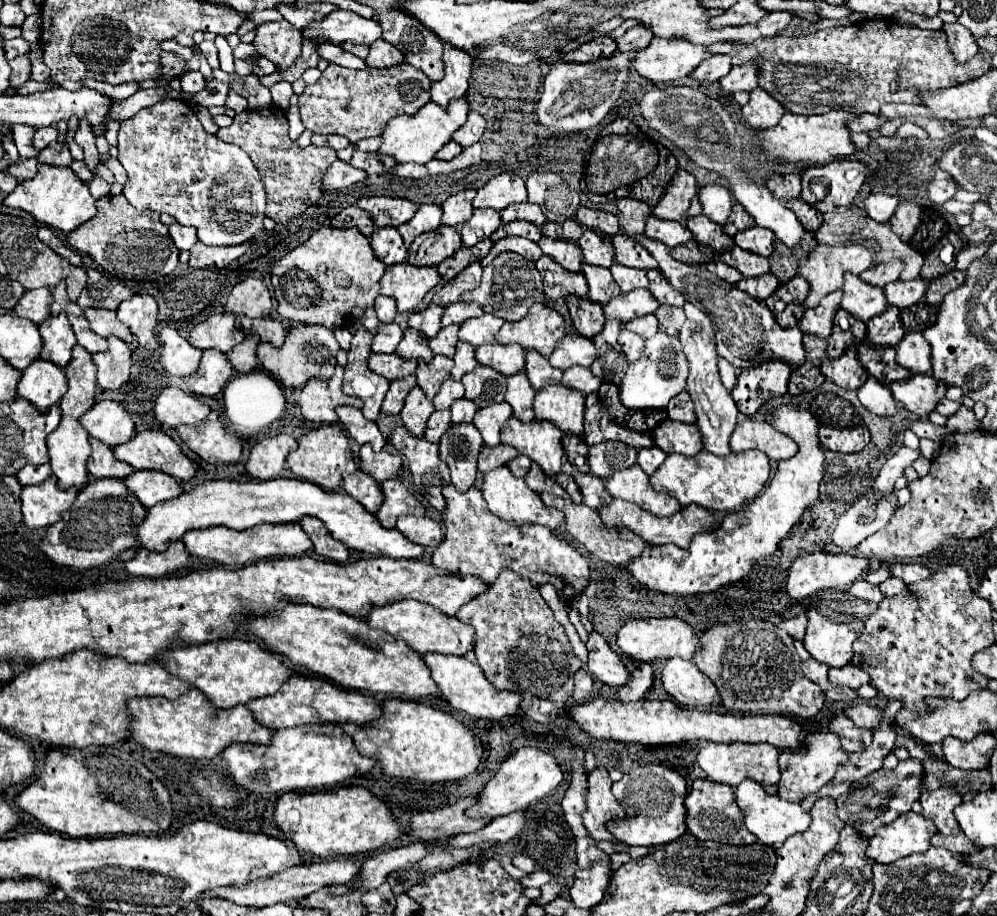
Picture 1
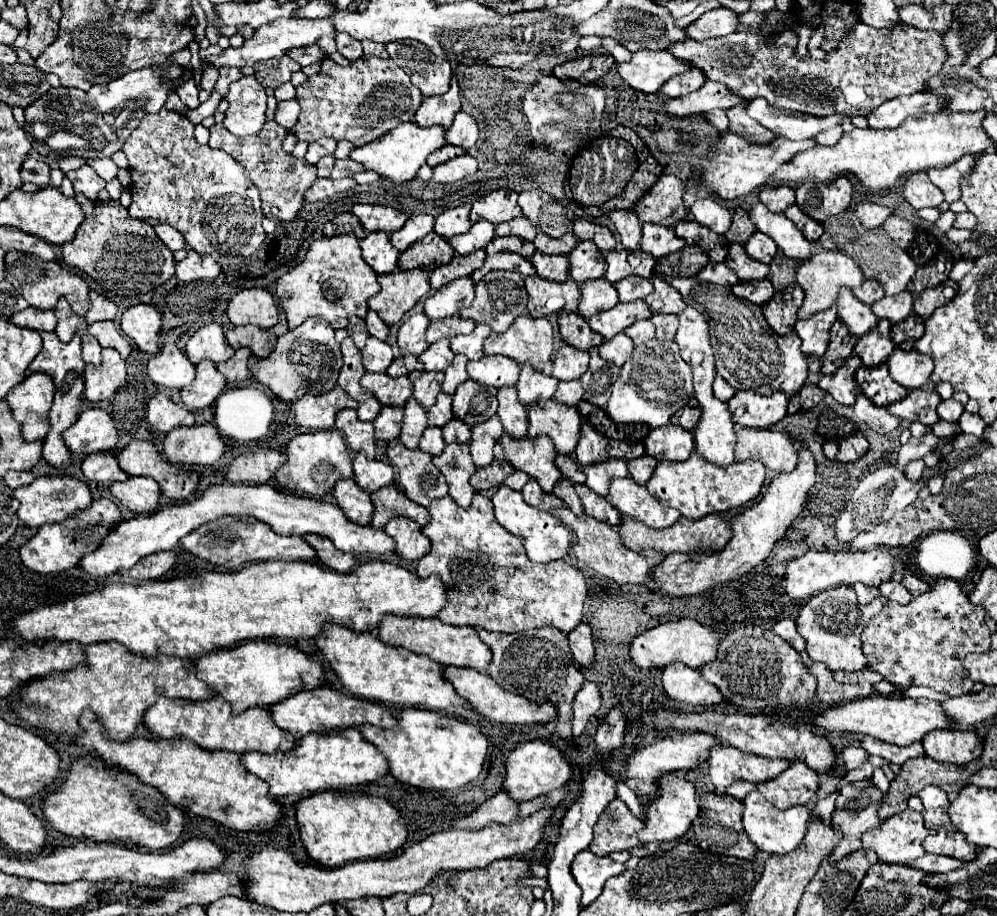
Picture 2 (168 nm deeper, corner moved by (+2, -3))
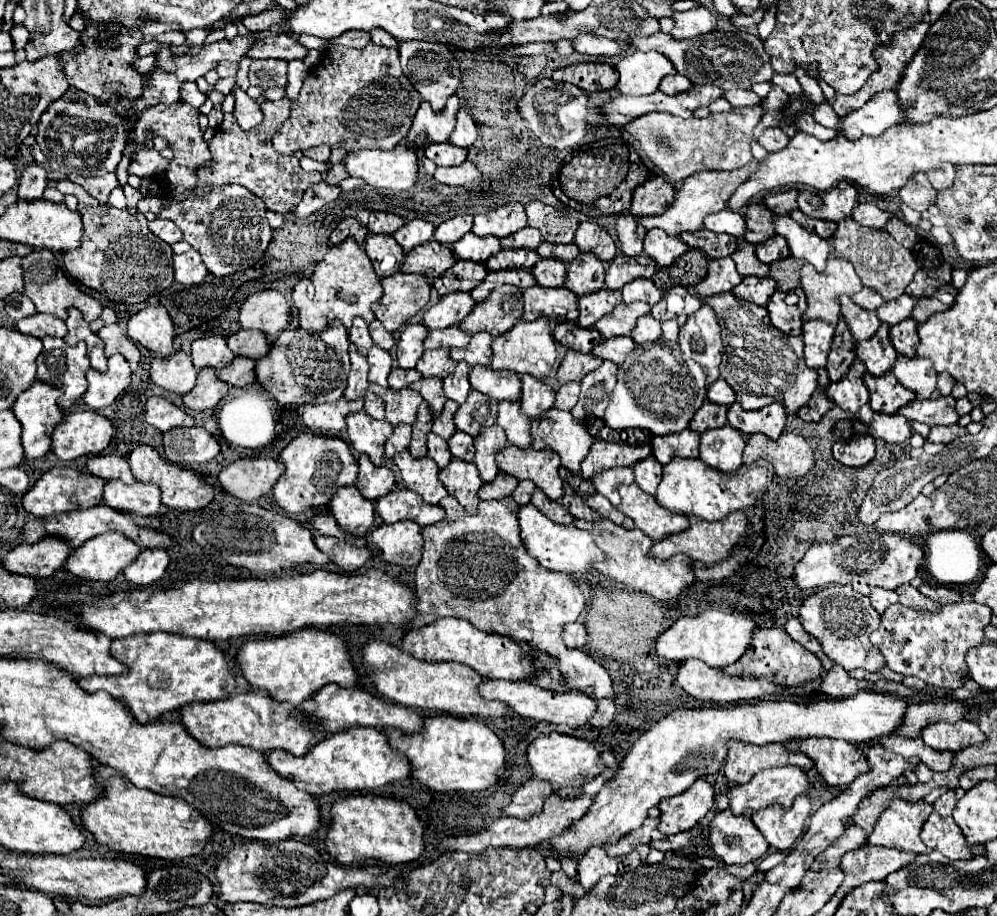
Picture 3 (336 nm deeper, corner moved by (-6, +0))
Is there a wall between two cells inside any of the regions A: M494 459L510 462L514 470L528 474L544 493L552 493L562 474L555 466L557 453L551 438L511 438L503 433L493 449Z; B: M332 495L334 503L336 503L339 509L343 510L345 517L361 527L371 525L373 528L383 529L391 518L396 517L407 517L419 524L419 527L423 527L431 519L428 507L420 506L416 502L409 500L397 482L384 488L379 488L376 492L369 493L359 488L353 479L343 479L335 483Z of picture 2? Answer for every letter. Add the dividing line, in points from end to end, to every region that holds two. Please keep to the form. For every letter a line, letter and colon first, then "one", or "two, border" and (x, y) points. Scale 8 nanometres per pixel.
A: one
B: two, border (370, 493), (369, 497), (373, 509), (370, 524)

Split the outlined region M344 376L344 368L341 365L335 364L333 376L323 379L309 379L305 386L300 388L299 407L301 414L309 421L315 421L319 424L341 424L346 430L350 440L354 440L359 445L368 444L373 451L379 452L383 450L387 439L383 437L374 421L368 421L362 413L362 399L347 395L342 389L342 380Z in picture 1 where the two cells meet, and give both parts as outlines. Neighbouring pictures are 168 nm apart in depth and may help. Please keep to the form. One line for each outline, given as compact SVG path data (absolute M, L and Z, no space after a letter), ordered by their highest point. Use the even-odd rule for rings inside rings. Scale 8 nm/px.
M335 364L330 378L310 378L306 381L299 394L299 407L305 419L319 424L338 424L337 407L353 406L362 410L362 399L343 392L343 376L344 368Z
M339 406L336 413L339 424L344 426L350 440L361 446L368 444L375 452L383 450L387 439L383 437L374 421L365 419L362 410L353 406Z

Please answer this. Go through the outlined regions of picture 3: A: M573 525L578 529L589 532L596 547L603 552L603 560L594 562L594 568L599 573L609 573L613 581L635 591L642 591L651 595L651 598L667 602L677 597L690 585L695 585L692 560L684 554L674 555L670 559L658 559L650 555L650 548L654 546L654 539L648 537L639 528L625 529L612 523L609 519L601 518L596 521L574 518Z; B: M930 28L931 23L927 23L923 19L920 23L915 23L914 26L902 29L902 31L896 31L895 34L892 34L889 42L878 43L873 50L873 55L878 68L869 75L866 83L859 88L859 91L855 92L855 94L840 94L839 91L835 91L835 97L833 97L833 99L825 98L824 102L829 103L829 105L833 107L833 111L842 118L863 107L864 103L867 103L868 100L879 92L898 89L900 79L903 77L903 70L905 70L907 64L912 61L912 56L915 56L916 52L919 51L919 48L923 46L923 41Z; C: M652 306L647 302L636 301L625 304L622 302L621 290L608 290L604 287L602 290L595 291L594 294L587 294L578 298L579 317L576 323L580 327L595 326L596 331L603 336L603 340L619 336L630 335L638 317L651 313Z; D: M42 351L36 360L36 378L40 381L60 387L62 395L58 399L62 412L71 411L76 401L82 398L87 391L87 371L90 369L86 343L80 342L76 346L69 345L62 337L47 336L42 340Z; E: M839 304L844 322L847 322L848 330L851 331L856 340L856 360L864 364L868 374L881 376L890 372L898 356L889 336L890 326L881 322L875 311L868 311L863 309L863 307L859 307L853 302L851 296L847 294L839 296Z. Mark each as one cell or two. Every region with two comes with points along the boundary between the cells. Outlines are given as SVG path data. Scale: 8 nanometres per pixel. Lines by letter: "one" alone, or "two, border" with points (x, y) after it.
A: one
B: one
C: two, border (621, 301), (611, 312), (599, 318), (594, 325)
D: one
E: two, border (882, 322), (872, 335), (856, 342)

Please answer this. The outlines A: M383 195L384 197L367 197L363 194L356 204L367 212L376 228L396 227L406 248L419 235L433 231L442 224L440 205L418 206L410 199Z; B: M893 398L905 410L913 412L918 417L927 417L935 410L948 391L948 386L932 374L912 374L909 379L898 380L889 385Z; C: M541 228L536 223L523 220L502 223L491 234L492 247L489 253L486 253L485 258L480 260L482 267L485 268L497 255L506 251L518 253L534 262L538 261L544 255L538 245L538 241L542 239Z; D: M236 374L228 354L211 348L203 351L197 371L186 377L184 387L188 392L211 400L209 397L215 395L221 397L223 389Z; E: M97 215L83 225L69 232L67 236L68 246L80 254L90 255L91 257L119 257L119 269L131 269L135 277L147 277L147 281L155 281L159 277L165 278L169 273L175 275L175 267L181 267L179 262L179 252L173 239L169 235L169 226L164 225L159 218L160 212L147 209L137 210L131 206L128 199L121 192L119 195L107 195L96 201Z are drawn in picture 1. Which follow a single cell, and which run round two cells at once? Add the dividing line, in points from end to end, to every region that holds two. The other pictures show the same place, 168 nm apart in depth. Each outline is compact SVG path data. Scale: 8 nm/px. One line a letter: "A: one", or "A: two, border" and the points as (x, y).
A: two, border (418, 206), (412, 217), (396, 227)
B: one
C: two, border (492, 242), (510, 235), (524, 236), (537, 242)
D: one
E: one

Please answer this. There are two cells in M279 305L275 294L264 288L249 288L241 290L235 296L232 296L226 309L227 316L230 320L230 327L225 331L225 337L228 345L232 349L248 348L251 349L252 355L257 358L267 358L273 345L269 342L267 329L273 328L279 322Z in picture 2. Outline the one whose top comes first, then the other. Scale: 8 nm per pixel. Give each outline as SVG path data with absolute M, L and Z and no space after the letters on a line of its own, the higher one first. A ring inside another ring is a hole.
M264 288L241 290L232 296L226 309L232 327L252 325L265 330L279 322L279 311L275 294Z
M252 325L230 326L225 331L225 337L228 345L232 346L232 349L251 349L252 355L262 359L267 358L271 351L273 351L274 344L269 342L269 334L267 333L267 330L259 329L259 327Z

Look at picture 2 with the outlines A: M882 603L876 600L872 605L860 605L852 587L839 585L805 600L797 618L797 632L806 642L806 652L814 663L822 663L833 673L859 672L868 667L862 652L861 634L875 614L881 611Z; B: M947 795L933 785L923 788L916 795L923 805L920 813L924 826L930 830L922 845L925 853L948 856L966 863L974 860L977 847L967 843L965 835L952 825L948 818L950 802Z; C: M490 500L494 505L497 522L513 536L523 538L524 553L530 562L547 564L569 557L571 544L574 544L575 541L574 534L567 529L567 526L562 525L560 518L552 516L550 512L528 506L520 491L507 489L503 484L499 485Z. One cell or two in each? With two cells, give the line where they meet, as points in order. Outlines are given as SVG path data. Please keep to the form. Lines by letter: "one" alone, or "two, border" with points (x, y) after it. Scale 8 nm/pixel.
A: one
B: one
C: one

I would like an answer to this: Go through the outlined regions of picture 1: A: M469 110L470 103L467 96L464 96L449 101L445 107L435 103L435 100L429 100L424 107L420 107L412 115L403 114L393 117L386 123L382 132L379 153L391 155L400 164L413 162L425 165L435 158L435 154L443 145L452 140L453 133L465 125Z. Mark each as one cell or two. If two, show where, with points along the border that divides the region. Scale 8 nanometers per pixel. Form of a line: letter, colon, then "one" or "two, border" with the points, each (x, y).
A: one

